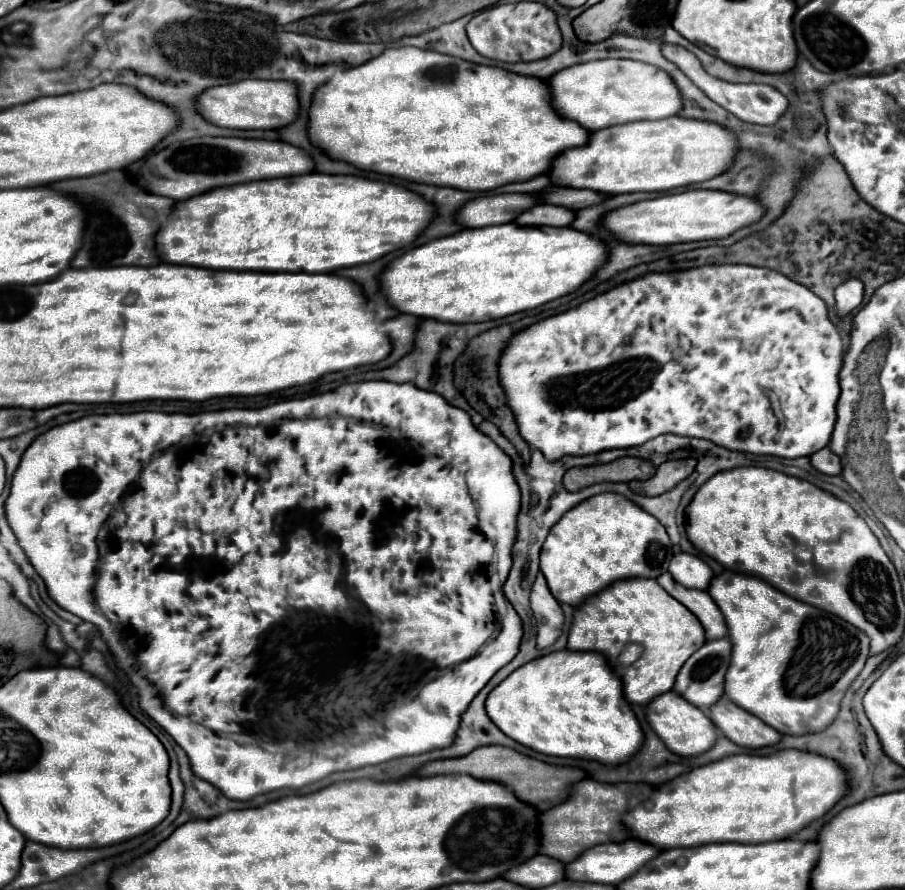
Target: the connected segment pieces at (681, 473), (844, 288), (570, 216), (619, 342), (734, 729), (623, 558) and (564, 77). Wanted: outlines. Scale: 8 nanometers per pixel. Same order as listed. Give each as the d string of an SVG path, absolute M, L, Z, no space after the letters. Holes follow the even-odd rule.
M685 458L685 460L667 460L663 462L655 476L649 480L633 480L629 482L629 488L633 492L645 494L645 496L659 496L671 488L675 488L681 480L685 480L697 466L695 458Z
M849 278L841 282L835 288L835 300L837 300L835 308L839 316L845 316L851 310L855 310L863 300L863 284L859 282L859 278Z
M537 204L525 210L515 222L521 226L569 226L575 220L575 212L563 206Z
M719 264L719 266L703 266L703 268L693 268L693 270L681 270L681 272L663 272L663 274L647 274L643 278L637 278L633 282L627 282L627 284L621 284L613 290L609 290L607 294L601 294L585 304L581 304L579 308L573 308L569 312L563 312L563 314L557 314L557 316L551 316L547 320L541 320L537 324L533 324L531 328L525 328L521 330L519 334L515 334L515 338L511 340L517 340L517 342L511 342L511 352L509 352L509 346L507 350L503 350L503 358L499 360L499 378L501 378L501 384L505 388L505 394L507 394L507 400L509 400L509 406L515 414L515 420L519 424L519 432L521 436L529 442L529 446L541 450L545 454L545 458L549 460L559 460L561 456L565 454L573 454L573 456L583 456L583 454L595 454L595 452L601 452L601 450L611 450L611 448L629 448L629 446L639 446L659 434L677 434L677 436L695 436L695 438L705 438L705 440L711 440L719 446L725 446L729 450L737 450L737 452L749 452L749 454L775 454L775 456L783 456L783 458L797 458L797 456L811 456L815 454L817 450L825 448L829 444L829 438L831 438L831 432L833 432L833 424L835 424L835 404L837 404L837 398L839 398L839 368L841 368L841 356L843 356L843 350L845 350L845 344L843 344L843 338L837 330L837 326L829 320L827 316L827 306L823 300L819 300L809 288L805 288L803 284L797 284L793 280L789 280L787 276L783 276L781 272L775 272L775 270L769 270L769 268L759 268L755 270L755 266L745 266L745 264ZM617 346L623 346L623 360L613 356L613 350ZM765 390L771 390L777 394L779 402L781 402L781 410L785 414L785 428L781 432L781 424L773 412L773 406L771 406L771 400L767 396Z
M721 698L721 702L715 702L715 706L709 708L711 718L715 718L715 726L735 744L745 748L763 748L771 746L781 740L781 734L749 714L747 710L739 708L737 704L729 702L727 698Z
M597 494L579 506L571 508L563 518L551 528L543 548L541 548L541 572L547 578L547 584L553 596L559 602L577 606L587 596L597 594L599 590L607 588L615 580L621 578L657 578L661 572L667 570L667 562L671 558L671 540L667 538L667 530L659 526L659 520L651 518L645 510L639 510L631 500L621 494Z
M593 60L575 64L551 76L549 88L553 92L553 106L561 116L579 122L589 132L627 124L635 120L661 120L683 110L683 94L675 80L653 64L635 60Z

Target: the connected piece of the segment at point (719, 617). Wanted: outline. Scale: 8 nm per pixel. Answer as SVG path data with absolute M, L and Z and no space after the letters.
M669 572L661 574L657 578L657 582L675 598L679 600L683 606L687 606L703 624L705 628L705 638L707 640L715 640L715 638L723 638L727 636L727 624L723 622L723 614L721 610L715 606L715 602L711 602L711 596L705 590L691 590L685 586L679 586L679 582L675 582L671 578Z

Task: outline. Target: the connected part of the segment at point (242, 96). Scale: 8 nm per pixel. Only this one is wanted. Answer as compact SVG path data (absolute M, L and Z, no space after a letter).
M239 80L235 84L225 84L225 86L215 86L205 90L199 96L199 112L217 126L223 128L241 128L241 130L275 130L289 126L295 122L299 116L299 88L295 82L283 82L283 80Z

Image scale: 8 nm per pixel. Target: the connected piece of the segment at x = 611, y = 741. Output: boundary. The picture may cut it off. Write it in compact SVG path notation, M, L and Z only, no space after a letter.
M557 650L519 666L489 692L485 710L503 734L547 756L621 764L643 744L641 726L623 696L621 680L595 652Z

